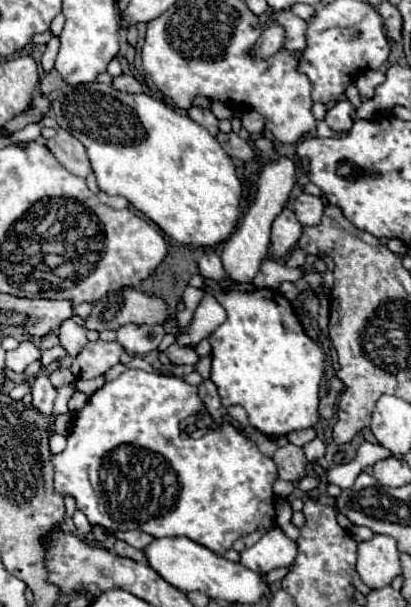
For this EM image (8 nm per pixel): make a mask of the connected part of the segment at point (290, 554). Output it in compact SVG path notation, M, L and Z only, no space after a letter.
M268 531L258 543L240 553L240 563L256 573L268 573L278 567L290 567L296 559L296 543L284 531Z

